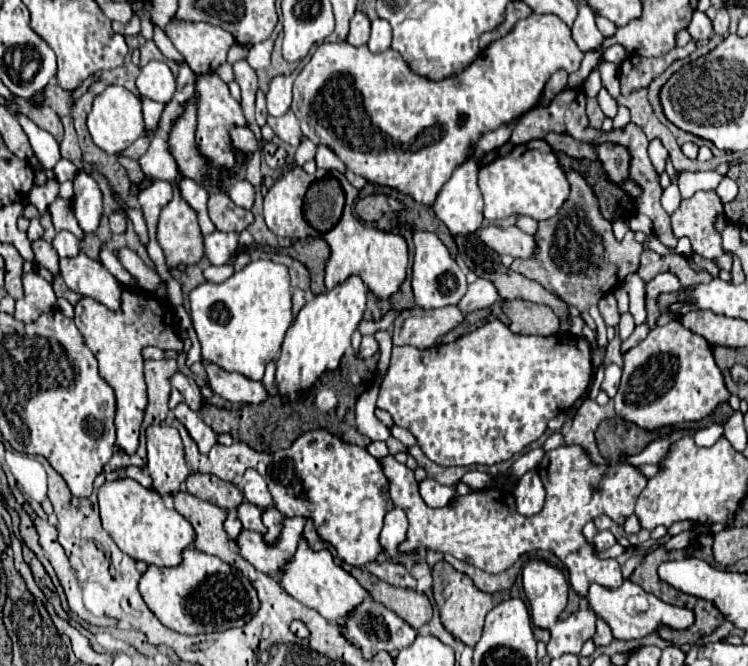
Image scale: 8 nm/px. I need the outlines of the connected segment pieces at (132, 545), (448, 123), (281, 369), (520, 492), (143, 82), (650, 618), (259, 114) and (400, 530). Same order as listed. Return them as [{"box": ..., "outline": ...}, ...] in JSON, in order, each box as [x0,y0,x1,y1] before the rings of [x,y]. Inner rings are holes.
[{"box":[98,478,194,566],"outline":[[[118,478],[102,484],[98,490],[98,504],[104,530],[118,548],[134,560],[156,566],[176,566],[180,564],[180,552],[194,542],[192,524],[174,508],[168,508],[158,492],[142,488],[132,478]]]},{"box":[292,14,584,204],"outline":[[[530,14],[520,20],[510,34],[482,50],[466,70],[438,82],[412,72],[392,48],[376,54],[368,46],[356,48],[348,42],[324,42],[294,80],[292,112],[300,120],[302,134],[314,144],[332,148],[354,174],[372,184],[398,188],[420,204],[432,204],[454,168],[470,156],[472,144],[484,132],[532,110],[548,78],[556,70],[576,72],[582,58],[584,54],[572,40],[570,28],[558,16],[550,14]]]},{"box":[276,276,366,400],"outline":[[[348,276],[330,292],[316,294],[302,306],[286,332],[282,354],[276,362],[276,384],[284,400],[296,400],[300,390],[310,388],[326,370],[336,370],[342,354],[350,348],[350,336],[358,328],[366,308],[366,284],[360,276]]]},{"box":[514,470,544,516],"outline":[[[536,470],[526,472],[514,490],[516,506],[522,516],[534,516],[536,512],[542,510],[544,504],[544,486]]]},{"box":[136,60,176,104],"outline":[[[152,60],[140,68],[136,86],[142,98],[150,98],[154,102],[166,104],[176,92],[176,78],[166,62]]]},{"box":[586,580,694,640],"outline":[[[624,580],[622,586],[618,586],[618,588],[604,588],[600,584],[590,584],[586,600],[588,600],[590,610],[612,628],[612,634],[616,640],[640,640],[650,634],[658,634],[660,626],[668,626],[668,628],[680,632],[694,624],[692,610],[666,604],[660,598],[646,594],[632,580]]]},{"box":[256,90,268,126],"outline":[[[258,90],[258,94],[256,94],[256,122],[258,122],[258,126],[266,124],[266,116],[268,116],[268,112],[266,112],[266,94],[262,90]]]},{"box":[380,508,414,564],"outline":[[[392,508],[384,518],[384,528],[382,528],[382,534],[380,534],[380,544],[386,550],[388,560],[396,560],[396,562],[404,564],[406,560],[410,560],[414,556],[414,554],[404,556],[404,554],[396,552],[396,546],[404,540],[406,530],[408,530],[408,518],[406,518],[404,510]]]}]

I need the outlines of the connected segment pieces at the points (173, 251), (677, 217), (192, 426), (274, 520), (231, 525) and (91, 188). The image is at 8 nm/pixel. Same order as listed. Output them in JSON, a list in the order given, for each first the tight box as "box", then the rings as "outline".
[{"box":[158,182,204,268],"outline":[[[172,182],[172,188],[174,198],[164,206],[158,220],[158,244],[164,250],[168,268],[198,264],[204,256],[198,216],[190,204],[184,202],[178,182]]]},{"box":[672,192,732,264],"outline":[[[696,192],[692,198],[682,200],[680,208],[672,214],[672,230],[676,236],[688,236],[692,250],[702,258],[716,260],[718,264],[732,264],[732,256],[724,252],[720,234],[712,228],[718,210],[722,208],[716,192]]]},{"box":[174,402,216,452],"outline":[[[180,402],[174,408],[174,416],[186,426],[192,440],[198,444],[200,452],[208,452],[216,444],[216,432],[186,402]]]},{"box":[262,506,284,544],"outline":[[[270,506],[262,512],[262,524],[266,526],[264,540],[268,544],[276,544],[276,540],[280,536],[280,530],[282,530],[282,522],[284,522],[284,514],[280,514],[274,506]]]},{"box":[224,510,242,540],"outline":[[[228,510],[228,516],[224,520],[224,530],[228,532],[228,536],[232,540],[236,540],[236,532],[240,532],[240,528],[242,528],[242,524],[240,524],[240,520],[236,520],[236,512]]]},{"box":[74,172,102,232],"outline":[[[78,172],[74,178],[74,214],[84,232],[94,232],[102,216],[102,192],[96,180]]]}]

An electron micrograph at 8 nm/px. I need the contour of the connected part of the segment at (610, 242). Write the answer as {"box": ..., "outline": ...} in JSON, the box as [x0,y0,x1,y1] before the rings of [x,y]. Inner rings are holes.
{"box":[510,170,644,332],"outline":[[[574,170],[568,172],[568,182],[572,186],[572,192],[570,198],[564,202],[564,208],[560,208],[560,212],[552,220],[540,222],[540,228],[536,232],[540,252],[532,260],[516,258],[510,268],[542,284],[548,292],[574,306],[584,322],[596,332],[596,324],[590,318],[588,308],[604,294],[612,292],[612,288],[618,288],[630,272],[636,272],[644,246],[634,240],[632,230],[624,236],[622,242],[614,238],[612,224],[602,218],[598,210],[598,200],[584,182],[582,174]]]}

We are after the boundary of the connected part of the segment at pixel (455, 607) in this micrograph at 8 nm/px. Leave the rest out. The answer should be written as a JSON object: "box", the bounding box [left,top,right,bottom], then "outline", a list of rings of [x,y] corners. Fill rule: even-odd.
{"box":[432,562,494,646],"outline":[[[438,562],[432,568],[432,576],[434,576],[434,600],[440,608],[440,616],[442,616],[442,624],[444,628],[458,638],[460,642],[464,642],[466,646],[476,646],[476,642],[480,640],[482,634],[482,626],[484,626],[484,618],[486,614],[494,608],[494,596],[480,592],[472,580],[460,572],[456,572],[450,564],[446,562]]]}

